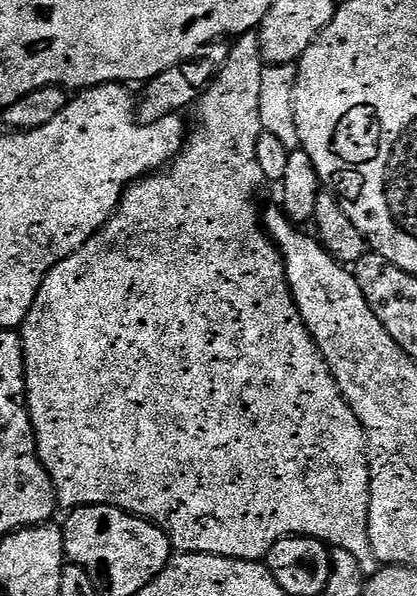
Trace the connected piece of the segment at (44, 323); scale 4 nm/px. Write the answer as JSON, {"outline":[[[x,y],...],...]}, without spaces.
{"outline":[[[250,32],[250,33],[247,33],[247,34],[243,34],[243,35],[240,35],[240,37],[238,37],[238,38],[237,38],[237,39],[236,39],[236,41],[234,41],[234,42],[237,42],[237,43],[235,43],[235,44],[234,44],[234,46],[232,46],[232,45],[230,45],[230,46],[229,46],[229,47],[228,47],[228,51],[229,51],[229,55],[228,55],[228,56],[227,56],[227,60],[226,60],[226,61],[225,61],[225,62],[224,62],[224,63],[223,63],[223,65],[221,65],[221,71],[220,71],[220,72],[219,72],[219,73],[218,73],[218,74],[217,74],[217,79],[216,79],[216,80],[215,80],[215,81],[213,81],[213,83],[212,83],[212,84],[210,84],[210,85],[209,85],[209,88],[208,88],[208,90],[206,90],[206,91],[205,91],[205,93],[204,93],[204,94],[202,94],[202,95],[201,95],[201,100],[200,100],[200,103],[199,103],[199,105],[198,105],[198,106],[197,106],[197,107],[196,107],[196,110],[197,110],[197,109],[198,109],[198,110],[197,110],[197,130],[198,130],[198,132],[199,132],[199,133],[201,133],[201,134],[197,134],[197,135],[195,135],[195,136],[194,136],[194,138],[193,138],[193,135],[192,135],[192,137],[190,137],[190,138],[189,138],[189,139],[188,139],[188,141],[186,141],[186,143],[185,143],[185,145],[184,145],[184,146],[182,146],[182,148],[181,148],[181,152],[180,152],[180,154],[178,154],[178,155],[177,155],[177,157],[176,157],[176,158],[174,158],[174,159],[173,159],[173,161],[172,161],[172,162],[170,162],[170,163],[169,163],[169,165],[168,165],[168,166],[166,166],[166,167],[164,167],[164,169],[162,169],[162,170],[161,170],[161,171],[160,171],[160,172],[158,172],[158,173],[156,173],[156,174],[151,174],[151,175],[148,175],[148,176],[146,176],[146,177],[144,177],[144,178],[141,178],[141,179],[140,179],[140,180],[138,180],[138,182],[134,182],[134,183],[133,183],[133,185],[132,185],[132,186],[130,186],[130,187],[129,187],[129,189],[128,189],[128,190],[126,190],[126,191],[125,191],[125,194],[124,194],[124,196],[122,196],[122,198],[121,198],[121,203],[119,203],[119,204],[118,204],[118,206],[117,206],[117,211],[116,211],[116,212],[115,212],[115,213],[113,213],[113,214],[112,214],[112,215],[111,215],[111,216],[110,216],[110,218],[109,218],[109,223],[108,223],[108,224],[107,224],[107,225],[105,225],[105,227],[104,227],[104,228],[103,228],[103,229],[101,229],[101,231],[100,231],[100,232],[98,232],[98,233],[97,233],[97,234],[96,234],[96,235],[95,235],[95,236],[91,236],[91,240],[87,240],[87,244],[83,244],[83,248],[79,248],[79,249],[78,249],[78,250],[77,250],[77,251],[76,251],[76,252],[75,252],[75,253],[73,253],[73,254],[72,254],[72,255],[71,255],[71,256],[67,256],[67,257],[66,257],[66,258],[64,258],[64,259],[63,259],[63,261],[62,261],[62,262],[60,262],[60,263],[59,263],[59,264],[55,264],[55,268],[51,268],[51,272],[47,272],[47,276],[46,276],[46,277],[45,277],[45,279],[44,279],[44,280],[43,280],[43,284],[42,284],[42,285],[41,285],[41,287],[40,287],[40,288],[39,288],[39,292],[38,292],[38,293],[37,293],[37,295],[36,295],[36,296],[35,296],[35,304],[31,304],[31,312],[30,312],[30,313],[29,313],[29,314],[28,314],[28,316],[27,316],[27,317],[26,317],[26,318],[25,318],[25,323],[23,323],[23,325],[21,325],[21,327],[20,327],[20,328],[19,328],[19,333],[20,333],[20,335],[21,335],[21,347],[22,347],[22,348],[23,348],[23,352],[24,352],[24,353],[25,353],[25,401],[26,401],[26,402],[28,402],[28,403],[29,403],[29,415],[30,415],[30,416],[31,416],[31,420],[32,420],[32,421],[33,421],[33,431],[34,431],[34,432],[35,432],[35,436],[36,436],[36,437],[37,437],[37,455],[38,455],[38,456],[39,456],[39,457],[41,457],[41,463],[43,463],[43,465],[45,465],[45,467],[46,467],[46,468],[47,468],[47,472],[48,472],[48,473],[49,473],[49,475],[50,475],[50,476],[51,476],[51,480],[52,480],[52,481],[53,481],[53,483],[54,483],[54,484],[55,484],[55,492],[56,492],[56,493],[57,493],[57,501],[58,501],[58,503],[60,503],[60,505],[61,505],[61,506],[62,506],[62,507],[65,507],[65,508],[76,508],[76,507],[78,507],[78,506],[118,506],[118,507],[119,507],[119,509],[121,509],[121,510],[125,510],[125,511],[127,511],[127,512],[128,512],[128,514],[136,514],[136,515],[137,515],[137,517],[139,517],[139,518],[148,518],[148,519],[149,519],[149,521],[150,521],[150,522],[154,522],[154,524],[156,524],[156,525],[157,525],[157,526],[158,526],[158,528],[160,528],[160,530],[162,530],[162,531],[163,531],[163,532],[164,532],[164,534],[165,534],[165,535],[166,535],[166,536],[168,536],[168,537],[169,537],[169,545],[170,545],[170,547],[172,547],[172,549],[173,549],[173,550],[174,550],[174,551],[177,551],[177,552],[180,552],[180,553],[183,553],[183,554],[214,554],[214,555],[215,555],[215,556],[227,556],[227,557],[228,557],[228,558],[238,558],[238,559],[239,559],[239,560],[251,560],[251,561],[252,561],[252,562],[260,562],[260,561],[262,561],[262,560],[264,560],[264,558],[265,558],[265,557],[266,557],[266,556],[267,556],[267,552],[271,552],[271,544],[275,544],[275,543],[276,543],[276,542],[278,542],[278,541],[279,541],[279,540],[283,540],[283,539],[284,539],[284,538],[286,538],[286,537],[287,537],[287,536],[288,536],[288,534],[302,534],[302,535],[303,535],[303,536],[311,536],[311,537],[312,537],[312,538],[318,538],[318,539],[319,539],[319,541],[320,541],[320,542],[323,542],[323,543],[326,543],[326,544],[328,544],[328,545],[329,545],[329,546],[330,546],[330,547],[332,547],[332,549],[333,549],[333,550],[346,550],[346,551],[347,551],[347,552],[351,552],[351,556],[355,556],[355,560],[359,560],[359,568],[360,568],[360,569],[361,569],[361,571],[363,571],[363,573],[364,573],[364,574],[365,574],[365,577],[366,577],[366,579],[368,579],[368,578],[370,578],[370,577],[371,577],[371,576],[375,576],[375,575],[376,575],[376,574],[377,574],[377,572],[378,572],[378,569],[379,569],[379,563],[378,563],[378,560],[377,560],[377,557],[376,557],[376,556],[375,556],[375,552],[374,552],[374,551],[373,551],[373,549],[372,549],[372,548],[371,548],[371,536],[370,536],[370,535],[369,535],[369,446],[368,446],[368,444],[366,444],[366,443],[365,443],[365,433],[364,433],[364,432],[363,432],[363,428],[362,428],[362,427],[361,427],[361,425],[360,425],[360,424],[359,424],[359,420],[358,420],[358,419],[357,419],[357,417],[356,417],[356,416],[355,416],[355,412],[351,412],[351,408],[350,408],[350,407],[349,407],[349,405],[348,405],[348,404],[347,404],[347,400],[346,400],[346,399],[345,399],[345,398],[344,398],[344,396],[343,396],[343,395],[341,395],[341,389],[340,389],[340,388],[339,388],[339,387],[337,387],[337,385],[336,385],[336,384],[335,384],[335,380],[334,380],[334,379],[333,379],[333,377],[332,377],[332,376],[331,376],[331,372],[330,372],[330,371],[329,371],[329,369],[328,369],[328,368],[327,368],[327,364],[326,364],[326,363],[325,363],[325,361],[324,361],[324,360],[323,360],[323,356],[322,356],[322,355],[321,355],[321,353],[320,353],[320,352],[319,352],[319,348],[318,348],[318,347],[317,347],[317,345],[316,345],[316,344],[315,344],[315,340],[314,340],[314,339],[313,339],[313,337],[312,337],[312,336],[311,336],[311,332],[310,332],[310,331],[309,331],[309,329],[308,329],[308,328],[307,328],[307,324],[303,324],[303,316],[302,316],[302,315],[301,315],[301,313],[300,313],[300,312],[299,312],[299,308],[298,308],[298,307],[297,307],[297,304],[296,304],[296,302],[295,302],[295,300],[294,300],[294,299],[293,299],[293,292],[292,292],[292,290],[291,290],[291,288],[290,288],[290,287],[289,287],[289,281],[288,281],[288,280],[287,280],[287,276],[286,276],[286,275],[285,275],[285,261],[284,261],[284,260],[282,260],[282,259],[281,259],[281,254],[280,254],[280,253],[279,253],[279,251],[277,251],[277,245],[275,245],[275,243],[273,243],[273,239],[272,239],[272,238],[270,238],[270,237],[269,237],[269,235],[268,235],[268,233],[267,233],[267,231],[266,231],[266,229],[265,229],[265,227],[264,227],[264,225],[263,225],[263,214],[262,214],[262,211],[261,211],[261,210],[260,210],[260,209],[259,209],[259,210],[258,210],[258,211],[257,211],[257,193],[259,193],[259,192],[260,192],[260,190],[261,190],[261,186],[262,186],[262,187],[264,187],[264,186],[265,186],[265,185],[266,185],[266,180],[265,180],[265,177],[264,177],[264,176],[263,176],[263,172],[262,172],[262,171],[261,171],[261,169],[260,169],[260,168],[259,168],[259,160],[255,160],[255,144],[256,144],[256,143],[257,143],[257,141],[258,141],[258,140],[259,140],[259,136],[260,136],[260,135],[261,135],[261,133],[262,133],[262,132],[263,132],[263,131],[262,131],[262,128],[261,128],[261,124],[260,124],[260,118],[259,118],[259,90],[260,90],[260,88],[261,88],[261,87],[262,87],[262,77],[263,77],[263,72],[264,72],[264,70],[265,70],[265,67],[266,67],[266,65],[267,65],[267,63],[266,63],[266,61],[265,61],[265,59],[264,59],[264,58],[262,58],[262,57],[261,57],[261,39],[260,39],[260,37],[258,37],[258,35],[257,35],[257,34],[256,34],[256,33],[253,33],[253,32]]]}

